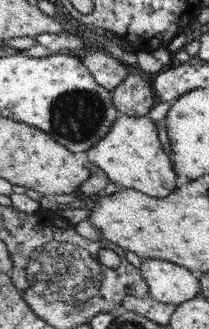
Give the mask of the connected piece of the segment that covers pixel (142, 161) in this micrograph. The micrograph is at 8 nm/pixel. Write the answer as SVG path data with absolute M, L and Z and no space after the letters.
M148 116L118 117L108 134L87 152L89 161L99 166L116 186L134 189L151 197L167 197L176 187L173 160L158 139L156 123Z

